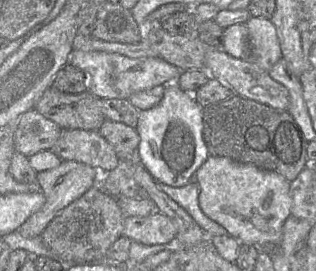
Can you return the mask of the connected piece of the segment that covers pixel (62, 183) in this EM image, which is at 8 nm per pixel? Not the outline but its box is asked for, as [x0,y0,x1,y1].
[17,161,101,238]

